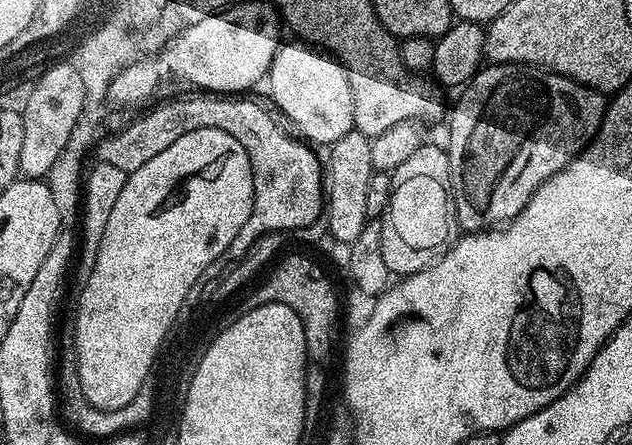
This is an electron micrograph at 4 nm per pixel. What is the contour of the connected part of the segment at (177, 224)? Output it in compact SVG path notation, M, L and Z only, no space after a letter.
M205 127L204 129L192 129L192 133L184 133L184 137L172 141L172 145L168 145L168 149L164 149L164 153L156 153L156 157L152 157L152 161L144 161L144 165L140 165L140 169L127 174L124 189L120 189L120 197L116 197L116 205L112 205L112 214L108 216L108 225L104 225L104 237L100 237L96 265L92 265L92 269L85 272L86 284L83 285L82 292L78 295L78 312L74 315L72 351L76 356L79 373L82 374L82 383L86 383L86 395L90 395L90 399L94 399L94 403L98 403L99 407L119 407L119 404L126 403L138 391L139 380L142 380L142 376L146 374L147 364L151 360L151 355L154 355L155 347L158 347L159 341L167 342L168 336L175 326L173 323L179 322L178 314L181 312L183 314L186 305L182 298L186 288L191 288L196 283L197 277L212 265L214 257L222 257L225 256L224 253L227 254L228 241L233 239L235 232L240 229L240 225L244 221L248 221L250 216L252 206L251 173L252 165L244 145L240 145L240 141L236 141L236 137L232 137L232 133L224 133L224 129Z

